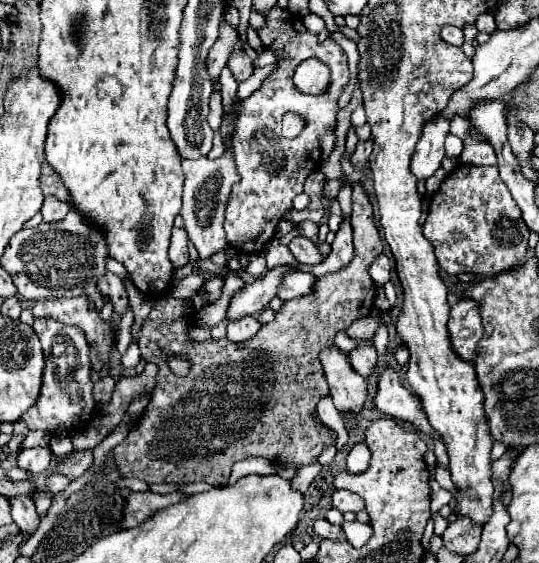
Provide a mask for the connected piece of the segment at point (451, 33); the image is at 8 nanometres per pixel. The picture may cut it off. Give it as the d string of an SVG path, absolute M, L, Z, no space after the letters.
M446 25L444 29L442 29L442 39L446 41L446 43L450 43L450 45L456 45L456 47L462 47L462 43L464 43L464 33L462 33L462 29L460 27L454 27L454 25Z

